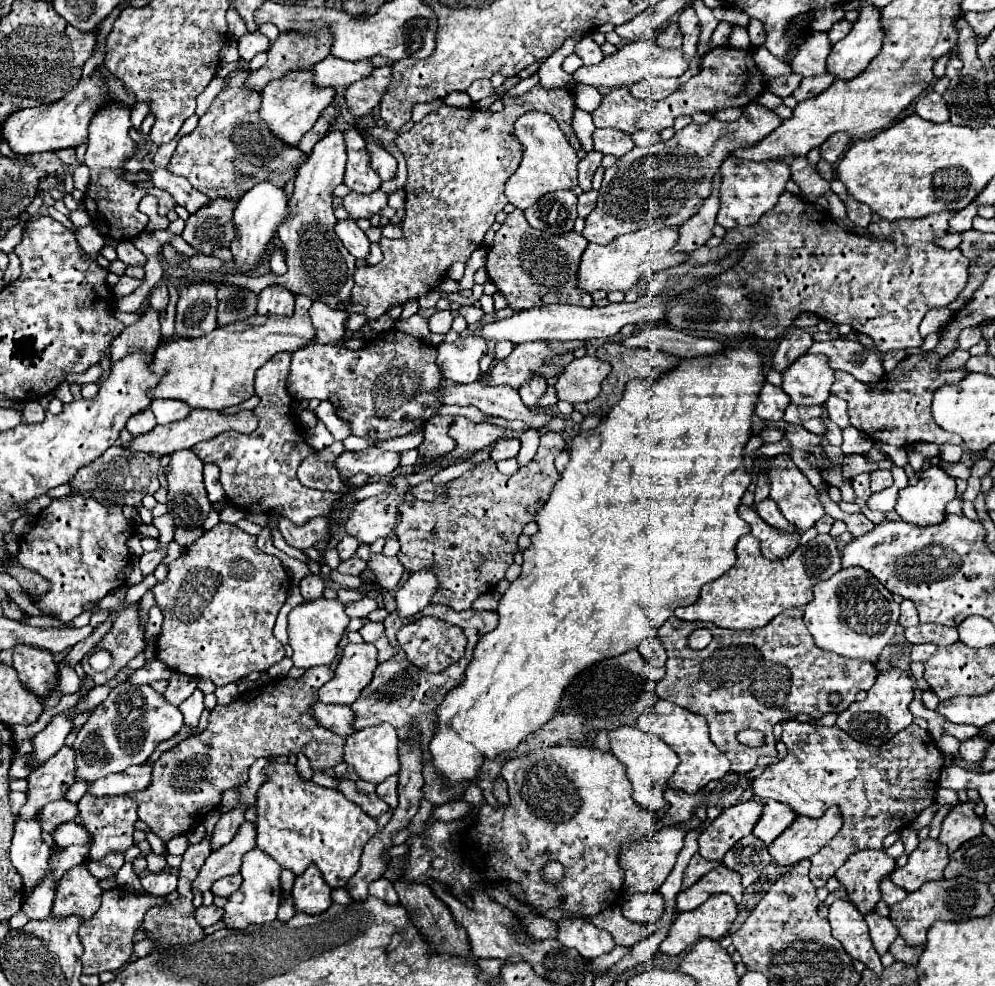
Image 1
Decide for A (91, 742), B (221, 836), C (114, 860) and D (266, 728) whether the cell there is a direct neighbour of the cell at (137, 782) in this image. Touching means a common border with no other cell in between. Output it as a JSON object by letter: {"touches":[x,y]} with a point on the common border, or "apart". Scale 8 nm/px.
{"A":{"touches":[117,771]},"B":"apart","C":"apart","D":{"touches":[146,786]}}

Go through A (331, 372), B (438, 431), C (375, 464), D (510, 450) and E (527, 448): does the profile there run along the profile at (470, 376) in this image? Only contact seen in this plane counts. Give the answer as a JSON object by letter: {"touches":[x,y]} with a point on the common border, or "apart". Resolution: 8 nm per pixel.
{"A":{"touches":[438,366]},"B":"apart","C":"apart","D":"apart","E":"apart"}

